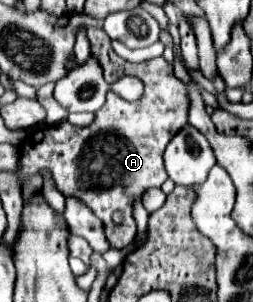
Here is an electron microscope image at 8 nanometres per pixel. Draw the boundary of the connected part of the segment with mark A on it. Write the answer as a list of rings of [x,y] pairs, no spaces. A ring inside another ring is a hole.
[[[88,28],[88,40],[92,44],[92,54],[98,58],[98,62],[104,70],[106,82],[116,82],[122,76],[134,76],[134,78],[142,80],[144,94],[142,94],[140,100],[128,102],[128,100],[122,100],[120,96],[116,96],[110,90],[108,96],[106,96],[106,104],[96,112],[96,120],[90,126],[78,128],[78,126],[72,126],[70,122],[60,122],[60,124],[54,124],[50,128],[38,130],[38,134],[34,134],[30,140],[26,140],[20,148],[22,150],[22,174],[38,174],[40,168],[52,170],[56,188],[64,196],[76,196],[84,204],[88,204],[92,208],[92,212],[104,222],[104,230],[106,230],[106,238],[108,238],[110,246],[122,250],[128,244],[132,244],[134,238],[136,238],[136,224],[134,224],[134,218],[132,218],[132,198],[138,196],[144,190],[148,190],[148,188],[160,188],[168,178],[166,170],[164,170],[162,154],[164,154],[164,148],[168,146],[168,142],[182,130],[182,126],[188,124],[190,98],[188,98],[186,86],[174,76],[174,70],[166,62],[164,56],[154,58],[154,60],[146,60],[146,62],[140,62],[140,64],[122,60],[112,50],[110,38],[106,36],[106,32],[100,30],[100,28]],[[98,156],[102,156],[104,162],[110,162],[110,164],[102,164],[102,168],[108,166],[108,170],[102,170],[102,176],[100,176],[100,172],[92,170],[92,166],[94,166],[92,162]],[[114,212],[122,214],[122,224],[112,222]]]

